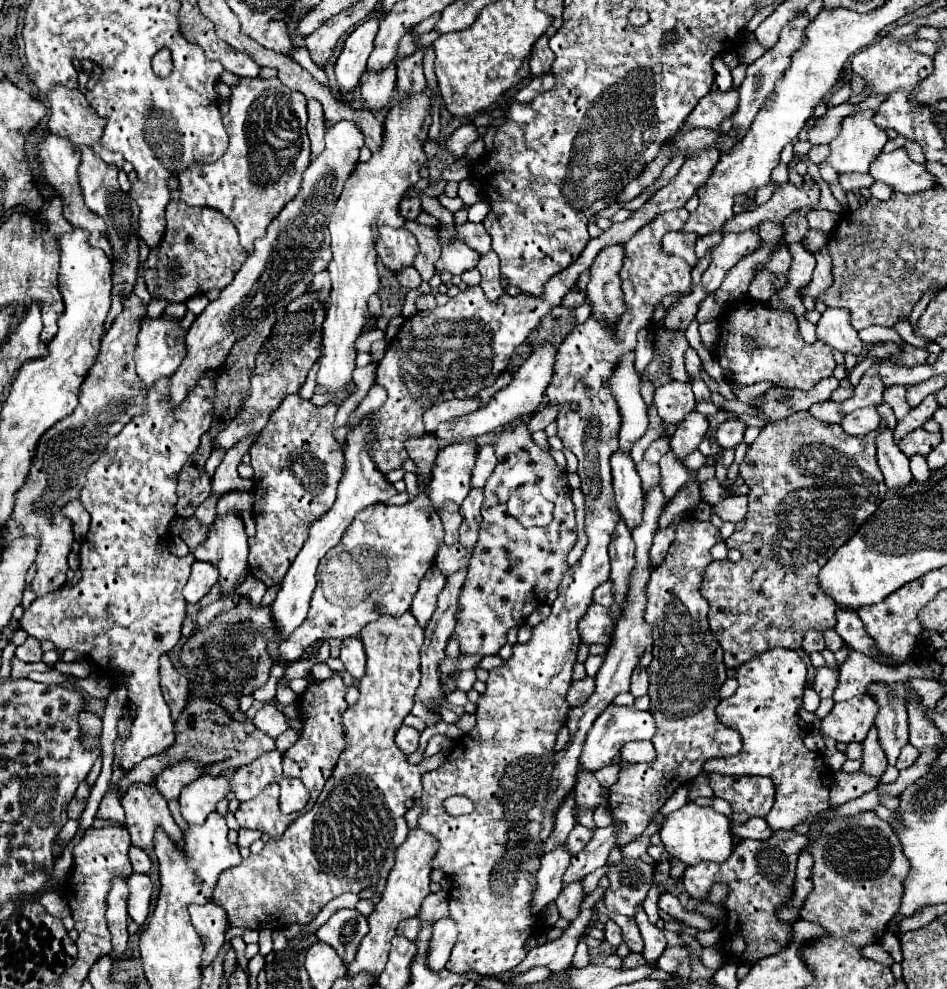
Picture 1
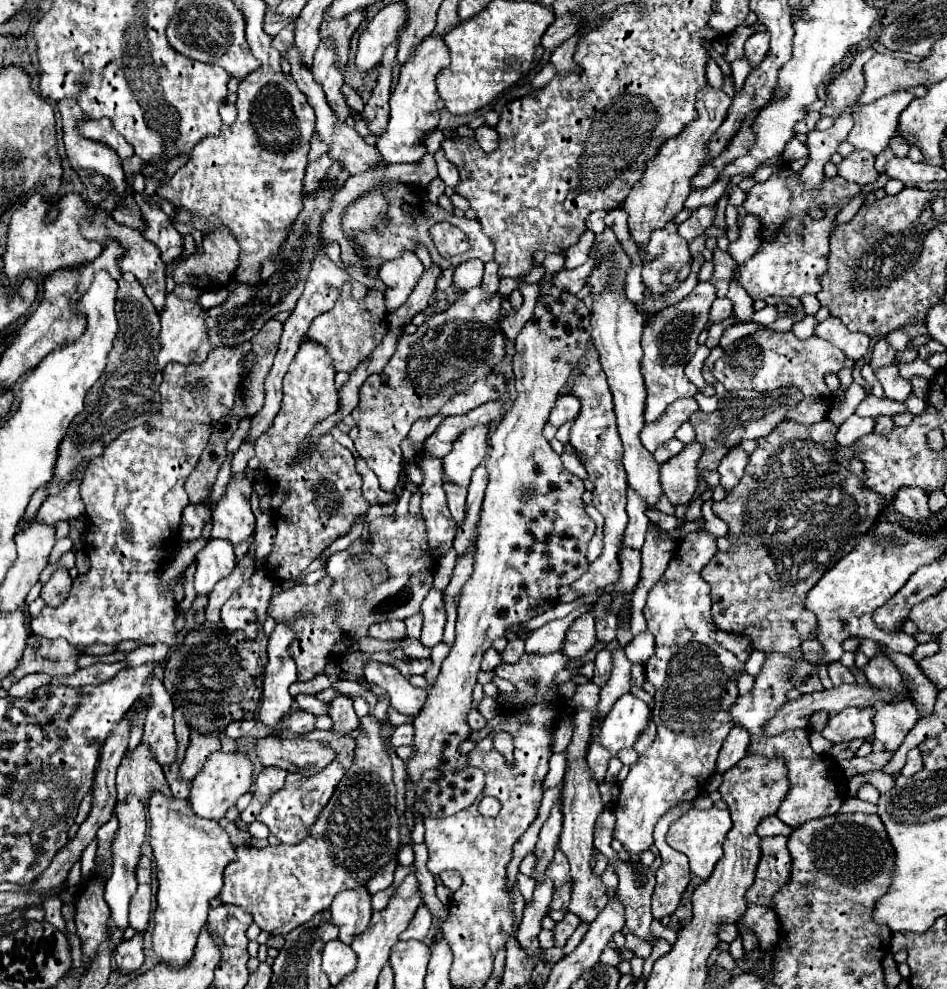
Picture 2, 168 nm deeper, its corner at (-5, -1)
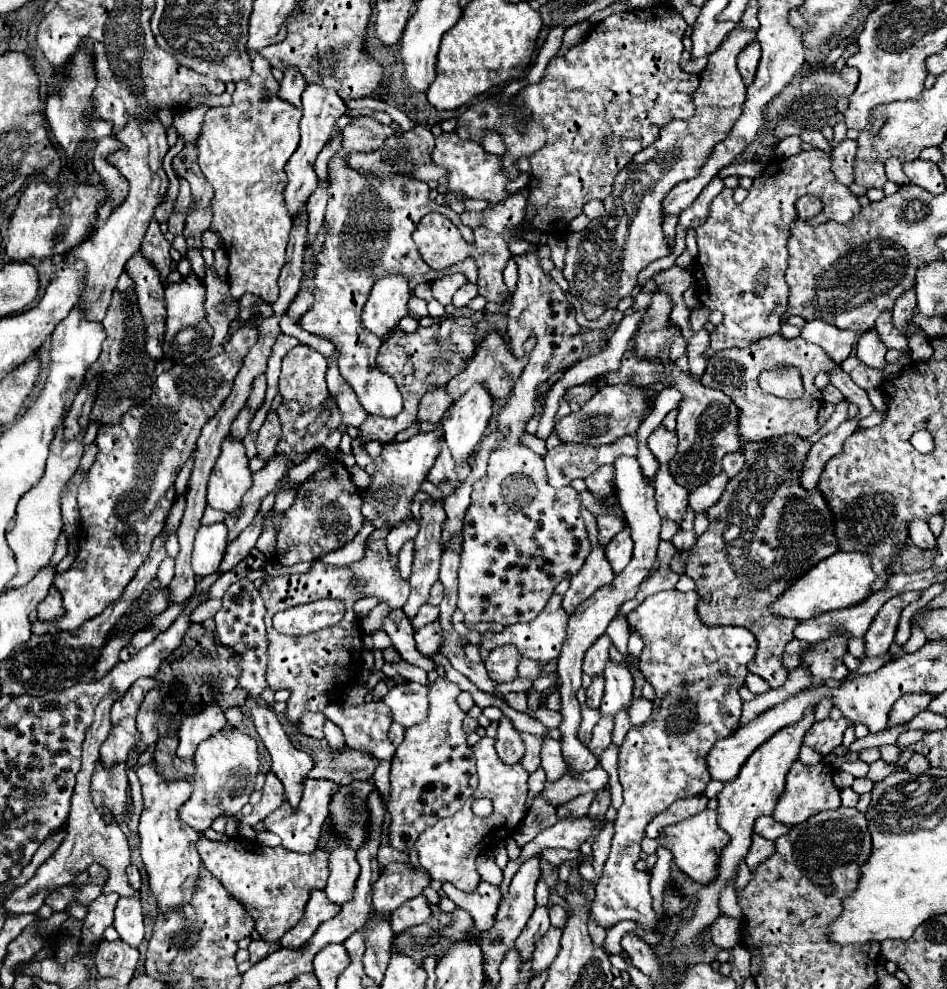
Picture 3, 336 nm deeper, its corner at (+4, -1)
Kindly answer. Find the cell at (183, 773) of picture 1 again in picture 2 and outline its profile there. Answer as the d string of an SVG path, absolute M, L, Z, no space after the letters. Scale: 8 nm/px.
M190 736L190 746L186 750L186 758L180 766L180 778L182 780L194 780L196 774L204 768L204 762L208 760L208 754L220 750L220 742L216 736Z

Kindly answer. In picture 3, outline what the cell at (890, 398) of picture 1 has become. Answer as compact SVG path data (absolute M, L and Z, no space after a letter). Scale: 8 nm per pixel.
M875 328L861 334L861 338L857 342L857 358L863 364L883 370L885 352L887 352L887 346L883 346L883 342L879 342L879 334L875 334Z

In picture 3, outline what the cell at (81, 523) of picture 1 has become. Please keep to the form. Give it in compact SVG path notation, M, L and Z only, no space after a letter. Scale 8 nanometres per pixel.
M93 442L93 444L85 446L85 454L83 454L83 458L81 458L79 470L89 470L89 466L95 462L95 456L97 456L97 446L95 446L95 442Z

